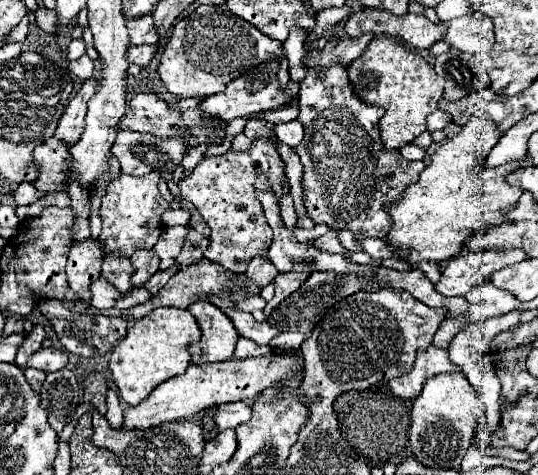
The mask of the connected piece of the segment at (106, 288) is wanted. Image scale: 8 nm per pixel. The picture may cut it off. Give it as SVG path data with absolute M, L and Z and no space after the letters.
M104 277L96 279L96 281L90 285L90 293L92 293L90 305L92 305L94 309L112 309L112 307L116 305L116 301L122 297L122 295L118 293L118 289L116 289L110 281L106 281Z

